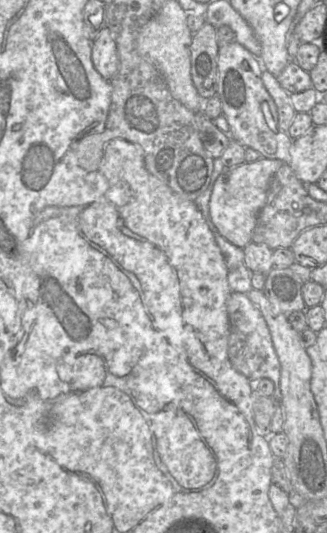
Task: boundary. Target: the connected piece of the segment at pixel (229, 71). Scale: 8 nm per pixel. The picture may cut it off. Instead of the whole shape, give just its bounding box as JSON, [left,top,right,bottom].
[216,41,293,163]

